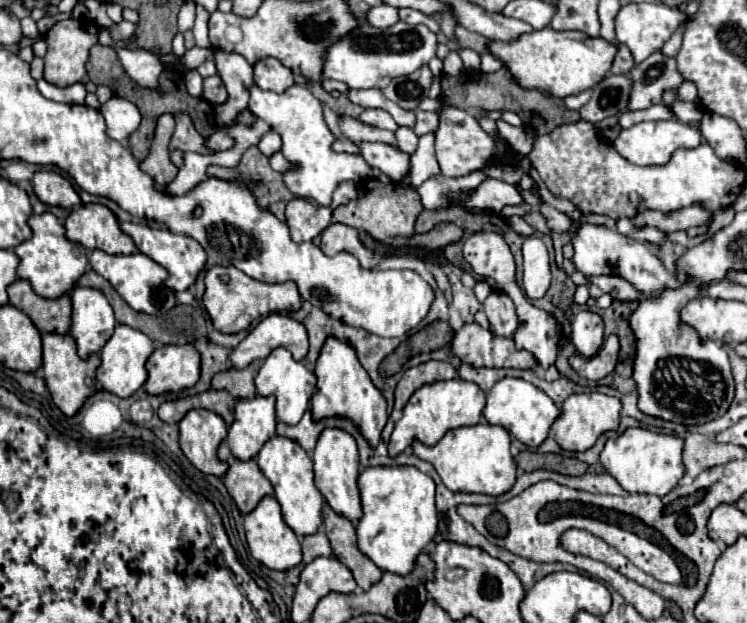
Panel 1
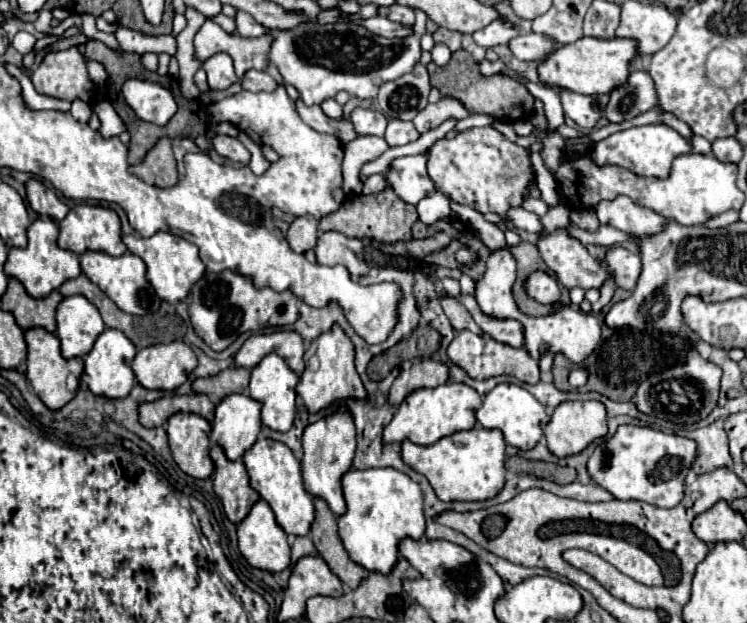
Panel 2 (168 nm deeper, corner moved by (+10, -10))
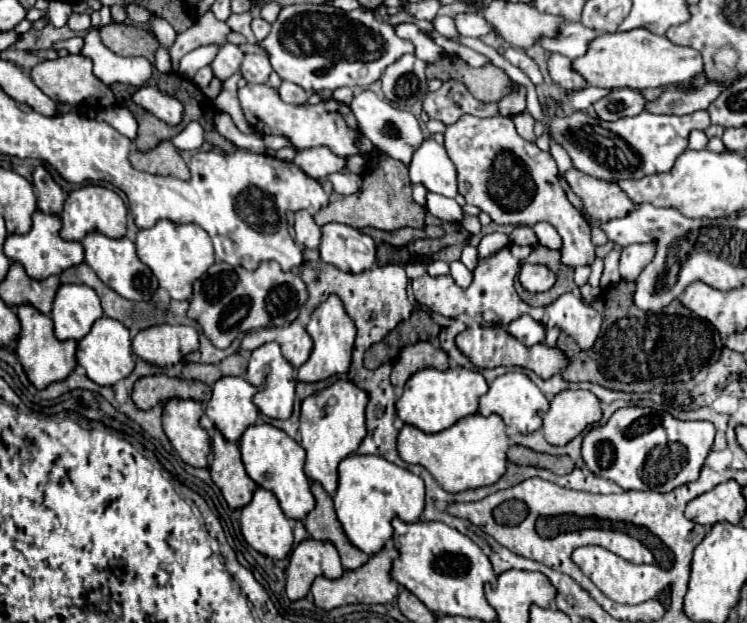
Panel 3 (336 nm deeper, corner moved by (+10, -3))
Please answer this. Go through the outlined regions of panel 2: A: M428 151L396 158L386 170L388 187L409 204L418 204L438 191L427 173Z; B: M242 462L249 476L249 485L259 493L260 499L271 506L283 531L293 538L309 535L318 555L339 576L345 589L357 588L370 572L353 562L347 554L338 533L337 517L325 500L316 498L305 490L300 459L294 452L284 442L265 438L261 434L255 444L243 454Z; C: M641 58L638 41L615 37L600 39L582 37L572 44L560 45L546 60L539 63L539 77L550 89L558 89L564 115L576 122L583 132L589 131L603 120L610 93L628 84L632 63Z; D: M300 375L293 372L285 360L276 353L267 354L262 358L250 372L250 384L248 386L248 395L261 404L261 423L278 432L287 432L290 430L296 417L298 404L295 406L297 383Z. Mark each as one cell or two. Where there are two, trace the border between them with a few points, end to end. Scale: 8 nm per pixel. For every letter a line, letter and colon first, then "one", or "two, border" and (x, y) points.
A: one
B: two, border (314, 497), (312, 500), (314, 517), (308, 534)
C: two, border (557, 88), (566, 87), (586, 94), (607, 93), (609, 95)
D: one

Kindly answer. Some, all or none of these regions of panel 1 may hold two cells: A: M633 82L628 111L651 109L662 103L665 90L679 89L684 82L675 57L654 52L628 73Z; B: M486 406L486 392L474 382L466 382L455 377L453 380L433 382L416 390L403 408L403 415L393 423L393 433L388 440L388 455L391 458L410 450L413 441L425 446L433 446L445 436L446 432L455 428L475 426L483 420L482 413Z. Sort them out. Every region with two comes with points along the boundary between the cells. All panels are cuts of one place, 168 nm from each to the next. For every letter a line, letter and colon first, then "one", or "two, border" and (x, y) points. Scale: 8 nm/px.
A: one
B: one

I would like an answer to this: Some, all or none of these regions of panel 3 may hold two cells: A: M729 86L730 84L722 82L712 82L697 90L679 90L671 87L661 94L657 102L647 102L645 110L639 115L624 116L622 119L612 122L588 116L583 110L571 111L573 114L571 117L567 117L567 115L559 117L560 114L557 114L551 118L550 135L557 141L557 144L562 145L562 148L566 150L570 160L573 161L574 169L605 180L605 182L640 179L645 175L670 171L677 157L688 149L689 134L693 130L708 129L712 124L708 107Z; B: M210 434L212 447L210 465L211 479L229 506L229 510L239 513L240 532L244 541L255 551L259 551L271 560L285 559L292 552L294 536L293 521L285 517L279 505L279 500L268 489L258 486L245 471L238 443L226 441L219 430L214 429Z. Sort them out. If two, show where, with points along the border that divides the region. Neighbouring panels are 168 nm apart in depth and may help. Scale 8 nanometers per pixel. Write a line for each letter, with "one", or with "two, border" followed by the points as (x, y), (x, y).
A: two, border (645, 110), (679, 115), (694, 110), (707, 110)
B: two, border (258, 486), (252, 495), (252, 499), (237, 511)

